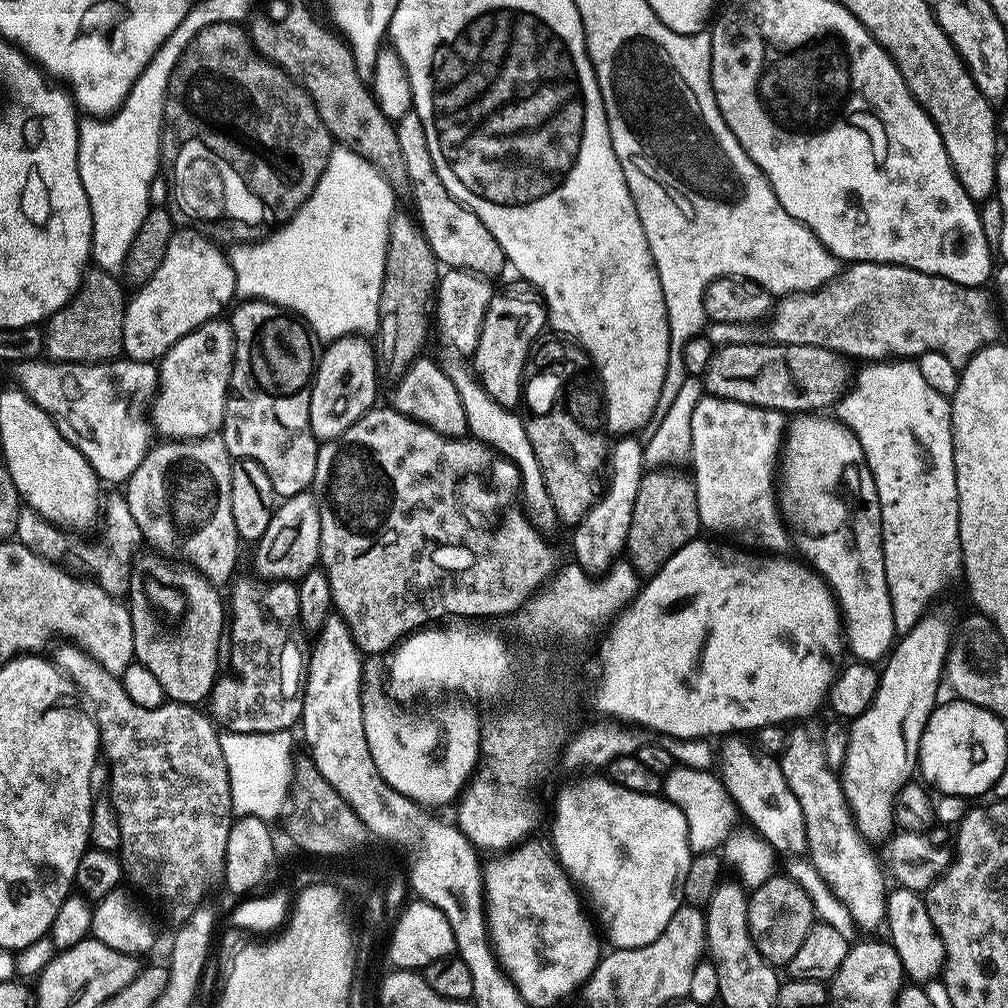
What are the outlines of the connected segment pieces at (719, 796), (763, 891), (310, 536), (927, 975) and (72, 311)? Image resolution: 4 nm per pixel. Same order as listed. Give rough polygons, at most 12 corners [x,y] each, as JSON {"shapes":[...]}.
{"shapes":[[[673,766],[662,792],[693,853],[716,852],[737,806],[715,771]],[[773,874],[748,897],[762,958],[786,966],[814,923],[806,890]],[[311,491],[281,499],[253,575],[299,582],[320,562]],[[893,887],[887,939],[905,977],[927,986],[944,947],[923,895]],[[111,272],[85,275],[46,321],[51,359],[123,353],[126,292]]]}

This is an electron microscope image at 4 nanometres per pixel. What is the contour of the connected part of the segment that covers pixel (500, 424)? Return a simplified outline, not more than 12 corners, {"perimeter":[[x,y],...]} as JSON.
{"perimeter":[[475,375],[452,376],[471,439],[520,472],[528,521],[558,528],[528,425]]}

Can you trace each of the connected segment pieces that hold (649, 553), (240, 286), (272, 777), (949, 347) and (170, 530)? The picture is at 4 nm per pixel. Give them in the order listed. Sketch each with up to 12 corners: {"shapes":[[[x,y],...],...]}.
{"shapes":[[[648,470],[630,514],[627,563],[651,578],[701,535],[696,486]],[[333,147],[237,293],[317,341],[375,333],[397,193]],[[220,732],[237,817],[286,808],[287,732]],[[855,261],[779,299],[769,339],[864,362],[1001,337],[991,291]],[[220,434],[149,447],[126,481],[144,544],[237,575]]]}

